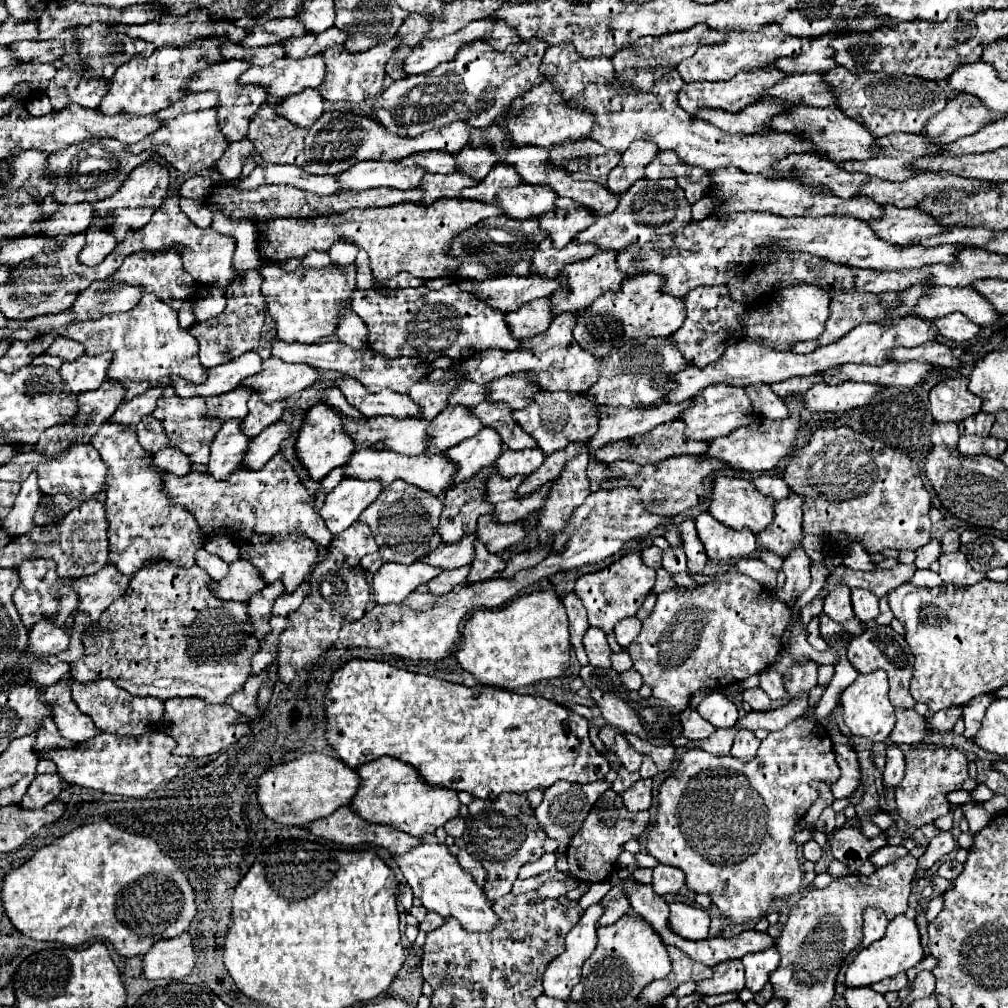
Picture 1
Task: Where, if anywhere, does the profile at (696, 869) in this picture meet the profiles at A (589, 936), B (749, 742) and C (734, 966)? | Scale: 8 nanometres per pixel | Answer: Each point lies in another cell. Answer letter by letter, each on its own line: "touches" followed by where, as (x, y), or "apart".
A: apart
B: touches (745, 761)
C: apart

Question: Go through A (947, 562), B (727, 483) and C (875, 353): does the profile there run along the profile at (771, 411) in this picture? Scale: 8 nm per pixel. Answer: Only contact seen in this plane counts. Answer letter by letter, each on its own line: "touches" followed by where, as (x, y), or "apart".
A: apart
B: apart
C: touches (760, 382)

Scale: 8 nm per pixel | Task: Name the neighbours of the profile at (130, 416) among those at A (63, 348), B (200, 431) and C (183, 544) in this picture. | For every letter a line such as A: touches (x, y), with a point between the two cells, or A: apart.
A: apart
B: touches (157, 400)
C: touches (121, 424)

